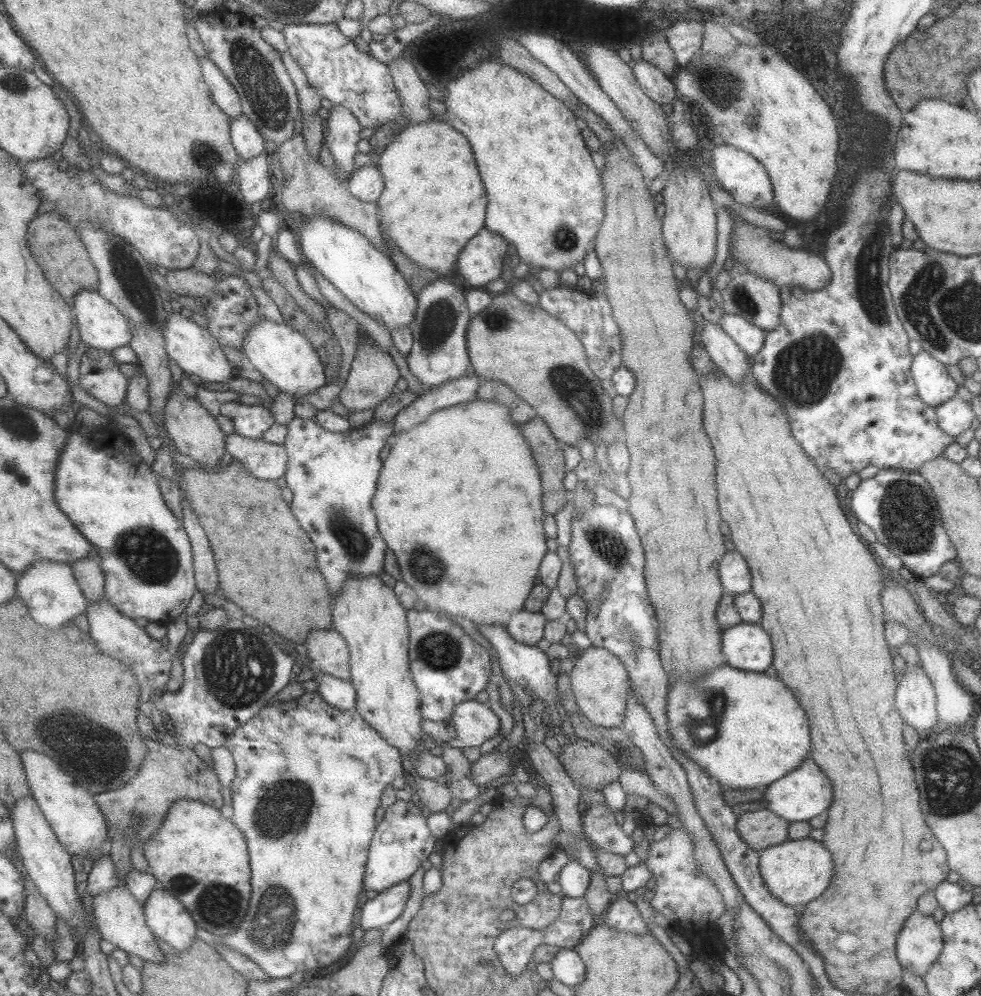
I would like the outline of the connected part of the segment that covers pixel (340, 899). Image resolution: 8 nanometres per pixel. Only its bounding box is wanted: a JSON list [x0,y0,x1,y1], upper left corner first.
[195,691,403,979]

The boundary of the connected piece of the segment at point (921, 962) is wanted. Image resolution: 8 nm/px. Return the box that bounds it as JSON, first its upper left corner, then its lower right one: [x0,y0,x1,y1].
[895,912,942,977]

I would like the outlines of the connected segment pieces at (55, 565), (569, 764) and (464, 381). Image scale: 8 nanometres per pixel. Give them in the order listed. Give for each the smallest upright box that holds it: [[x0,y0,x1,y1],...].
[[17,559,88,627],[556,738,623,790],[392,370,481,434]]

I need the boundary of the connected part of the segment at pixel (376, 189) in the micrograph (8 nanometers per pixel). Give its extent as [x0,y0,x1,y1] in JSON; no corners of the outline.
[345,164,384,202]

